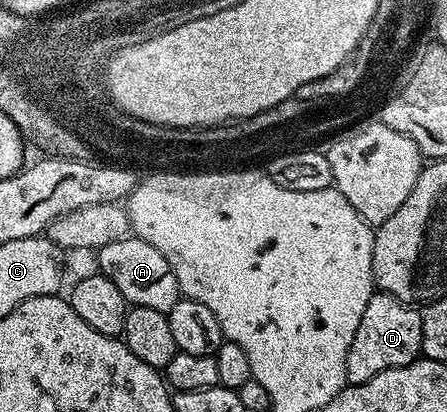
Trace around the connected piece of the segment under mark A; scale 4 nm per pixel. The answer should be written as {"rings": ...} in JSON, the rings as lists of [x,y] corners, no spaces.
{"rings":[[[136,236],[116,239],[116,243],[108,243],[97,250],[99,273],[103,273],[116,287],[120,287],[120,295],[131,306],[152,307],[156,311],[166,313],[180,299],[176,275],[172,267],[168,267],[168,259],[152,247],[152,243],[144,243],[144,239]]]}

